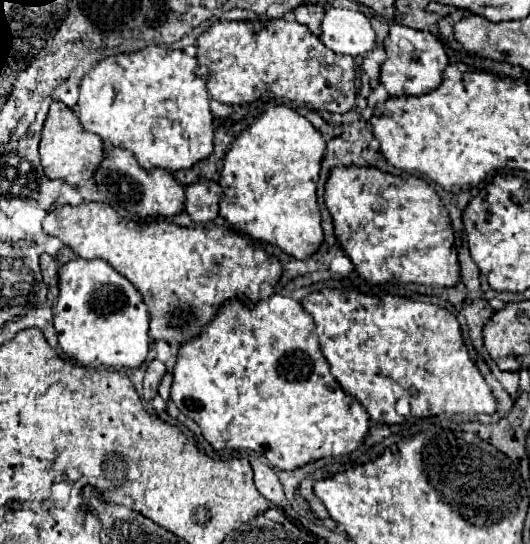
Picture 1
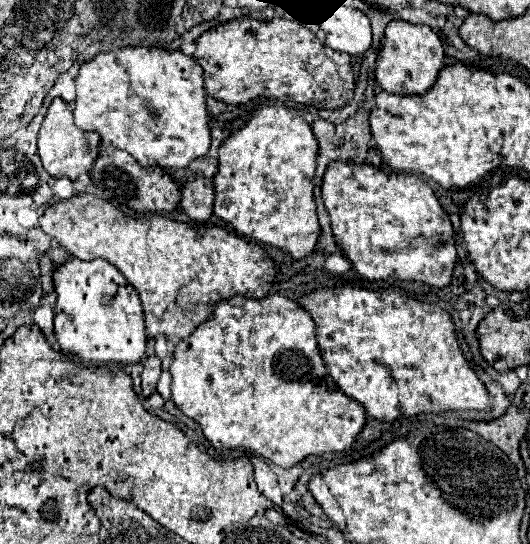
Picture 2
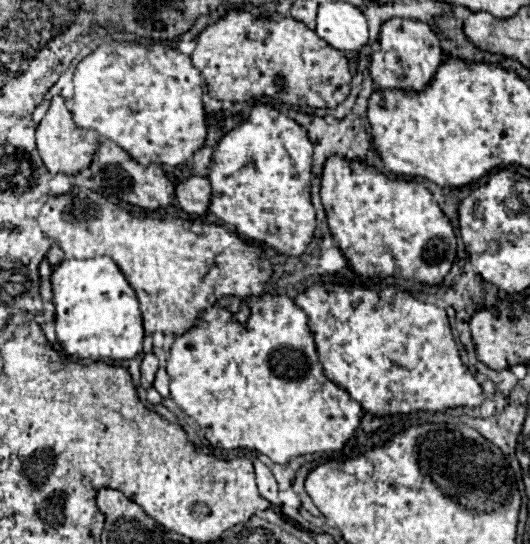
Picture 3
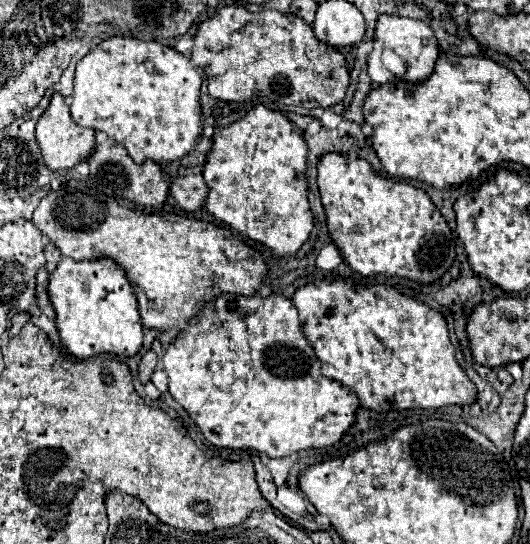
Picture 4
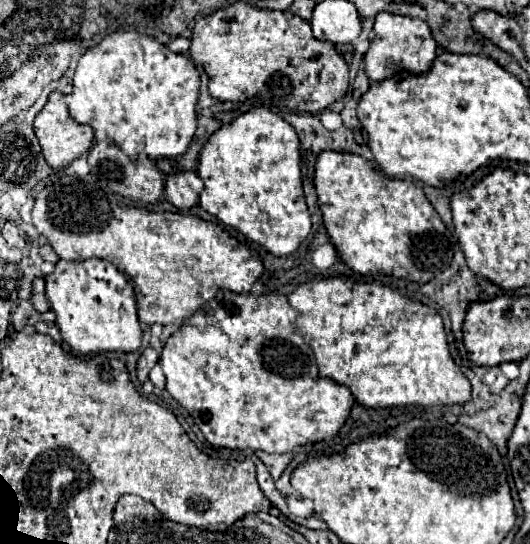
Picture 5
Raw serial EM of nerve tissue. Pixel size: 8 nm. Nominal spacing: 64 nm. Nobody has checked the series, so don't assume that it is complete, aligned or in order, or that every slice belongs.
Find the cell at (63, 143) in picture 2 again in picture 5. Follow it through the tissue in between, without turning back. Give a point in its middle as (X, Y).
(63, 141)

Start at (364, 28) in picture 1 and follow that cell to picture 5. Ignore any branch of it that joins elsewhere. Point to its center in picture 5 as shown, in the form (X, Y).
(336, 22)

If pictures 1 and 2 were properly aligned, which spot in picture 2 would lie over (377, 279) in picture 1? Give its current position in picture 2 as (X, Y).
(377, 279)

